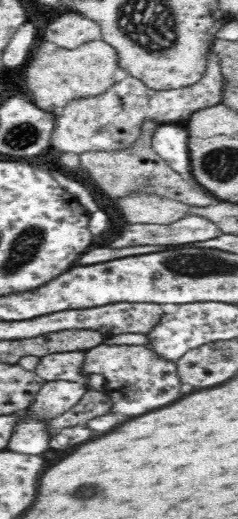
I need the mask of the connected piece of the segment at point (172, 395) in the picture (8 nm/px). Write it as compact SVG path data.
M106 345L85 351L83 371L93 375L103 375L105 385L101 391L111 400L110 413L135 417L149 413L157 407L177 401L183 393L191 393L180 380L176 361L161 357L153 348L145 345Z

